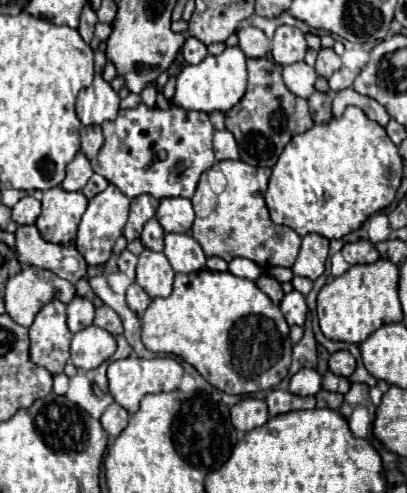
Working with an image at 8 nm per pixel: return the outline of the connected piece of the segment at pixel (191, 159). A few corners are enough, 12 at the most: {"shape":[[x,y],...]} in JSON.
{"shape":[[121,109],[93,171],[129,199],[193,197],[207,113]]}

